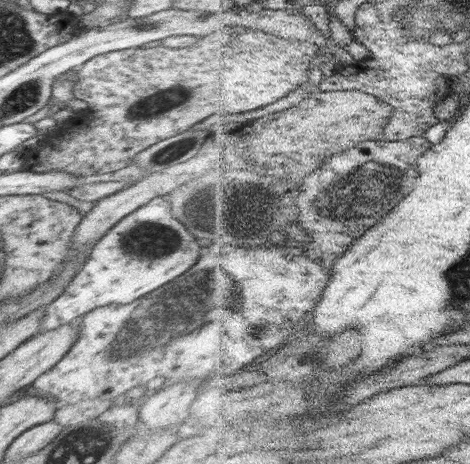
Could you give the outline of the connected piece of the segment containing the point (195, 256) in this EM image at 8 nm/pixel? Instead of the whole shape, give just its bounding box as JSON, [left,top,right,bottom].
[38,197,206,334]

